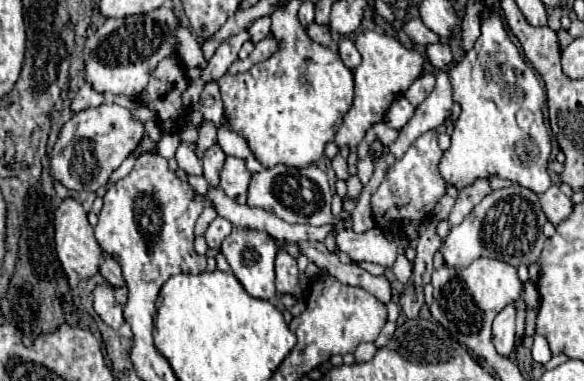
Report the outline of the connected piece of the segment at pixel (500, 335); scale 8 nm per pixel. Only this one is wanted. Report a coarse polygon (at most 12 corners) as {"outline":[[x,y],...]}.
{"outline":[[514,305],[504,307],[492,325],[498,353],[510,355],[516,343]]}

